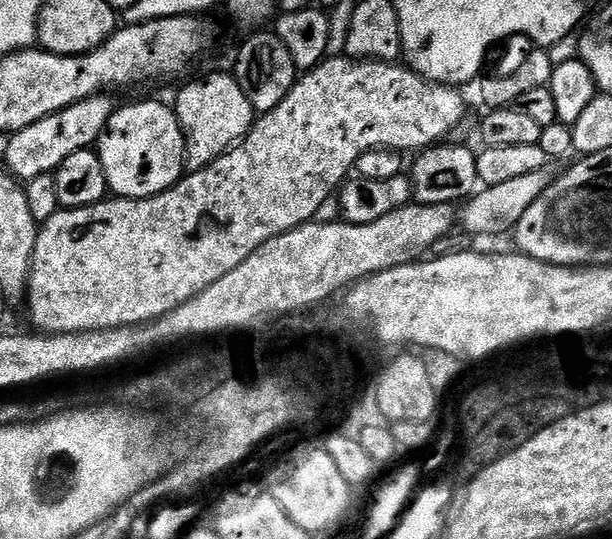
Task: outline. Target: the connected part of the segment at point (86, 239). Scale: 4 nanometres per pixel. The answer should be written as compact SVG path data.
M335 56L327 57L321 64L314 67L312 70L307 70L295 82L293 89L290 90L288 96L282 101L275 110L261 115L255 121L254 125L250 127L249 134L238 143L237 146L231 146L226 153L222 154L216 161L209 162L208 165L195 169L194 174L187 173L182 181L178 182L170 190L166 190L163 194L158 194L154 198L120 198L117 196L107 197L105 200L85 206L84 208L76 208L75 210L59 209L57 214L53 214L47 222L41 223L38 231L38 243L35 244L34 256L30 264L30 280L28 289L28 309L30 308L30 318L34 321L33 329L41 332L46 336L53 336L55 334L87 334L90 330L114 330L118 326L141 326L147 322L153 322L155 318L163 318L168 312L172 312L180 304L184 304L190 298L195 298L202 290L206 290L216 280L220 280L228 272L232 272L232 268L236 268L248 256L252 256L252 252L256 252L256 248L260 248L268 240L272 240L276 236L280 236L284 232L294 230L297 226L305 226L307 222L315 217L314 214L326 201L330 198L330 193L337 191L351 177L352 171L357 167L360 156L369 150L396 150L399 152L407 152L406 150L414 150L413 152L421 152L435 144L441 143L458 125L462 122L462 117L466 114L466 102L461 98L459 91L452 86L443 86L441 82L432 82L428 78L417 74L415 70L407 68L405 65L394 66L398 64L391 64L386 60L355 60L349 56L341 56L342 58L334 58Z

